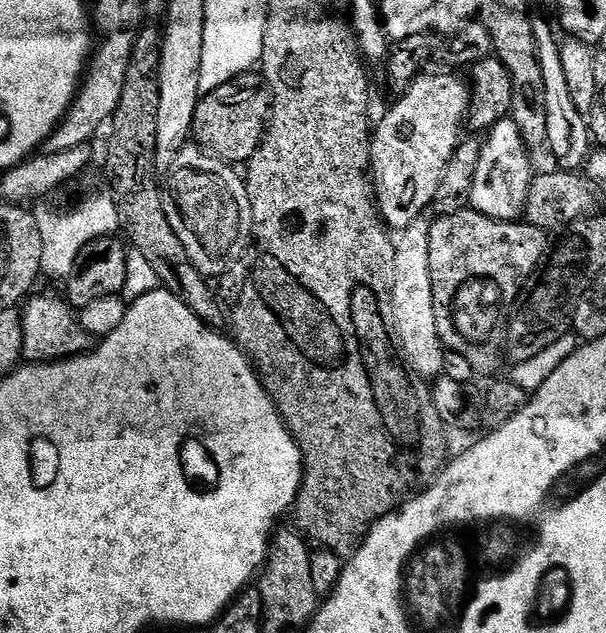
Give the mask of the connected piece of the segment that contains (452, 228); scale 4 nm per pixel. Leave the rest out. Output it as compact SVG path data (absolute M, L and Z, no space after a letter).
M464 208L444 213L429 226L429 272L433 292L438 290L471 290L467 298L475 302L475 288L487 288L481 274L503 270L505 284L515 280L526 283L532 277L529 268L540 264L547 252L549 234L546 229L531 225L527 220L497 222L477 211Z

